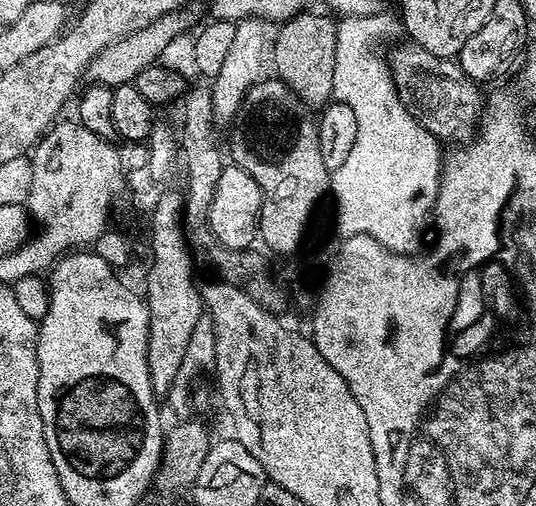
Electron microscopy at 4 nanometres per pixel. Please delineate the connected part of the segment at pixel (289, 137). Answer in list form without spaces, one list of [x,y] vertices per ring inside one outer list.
[[[274,77],[267,79],[258,81],[247,91],[230,127],[228,153],[232,157],[236,153],[236,145],[240,145],[244,153],[252,153],[252,157],[256,157],[256,161],[264,161],[264,165],[284,165],[284,157],[296,149],[300,133],[304,133],[304,125],[311,125],[315,118],[287,84]]]

